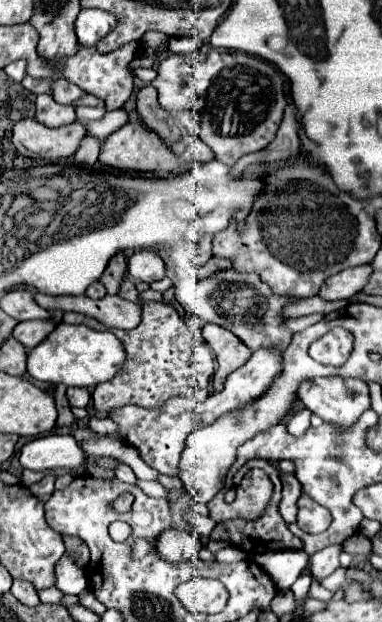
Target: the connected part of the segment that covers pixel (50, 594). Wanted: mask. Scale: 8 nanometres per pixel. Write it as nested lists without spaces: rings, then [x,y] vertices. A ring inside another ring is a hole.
[[[48,587],[48,589],[40,589],[38,597],[42,603],[60,603],[62,591],[58,591],[56,587]]]

